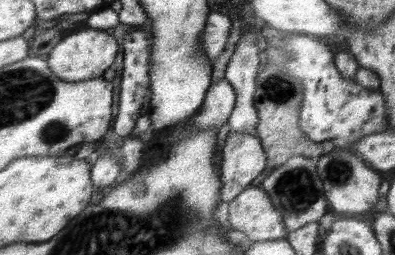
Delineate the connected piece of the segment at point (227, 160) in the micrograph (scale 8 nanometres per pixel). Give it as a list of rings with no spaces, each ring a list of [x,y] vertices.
[[[229,132],[222,152],[223,167],[223,194],[222,202],[234,200],[246,188],[251,187],[252,181],[259,176],[265,168],[267,162],[266,150],[262,147],[261,140],[255,134],[240,134],[239,132]]]

